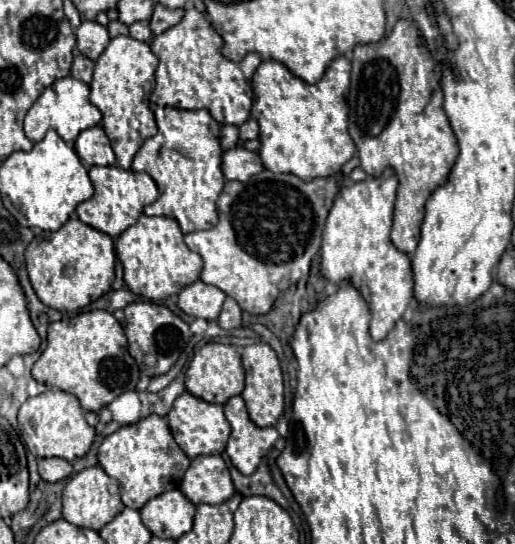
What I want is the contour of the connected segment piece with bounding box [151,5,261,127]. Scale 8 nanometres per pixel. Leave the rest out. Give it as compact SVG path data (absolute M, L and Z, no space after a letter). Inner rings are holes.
M189 5L177 25L151 41L151 51L159 59L151 101L159 107L207 109L211 117L221 125L239 127L245 123L253 105L253 91L249 83L261 59L257 53L247 53L243 61L233 63L221 55L221 45L223 39L211 27L207 17Z

